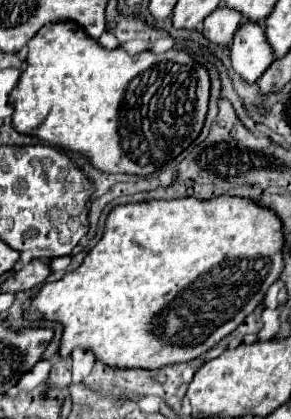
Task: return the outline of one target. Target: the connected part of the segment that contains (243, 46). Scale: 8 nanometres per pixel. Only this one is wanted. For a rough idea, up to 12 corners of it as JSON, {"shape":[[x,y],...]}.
{"shape":[[244,22],[230,46],[232,70],[254,84],[274,62],[260,24]]}

